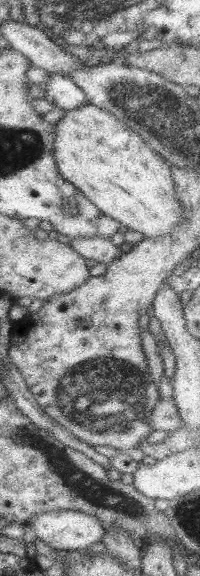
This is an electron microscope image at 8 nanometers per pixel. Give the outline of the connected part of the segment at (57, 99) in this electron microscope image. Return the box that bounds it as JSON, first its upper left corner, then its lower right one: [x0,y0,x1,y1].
[41,74,88,110]

